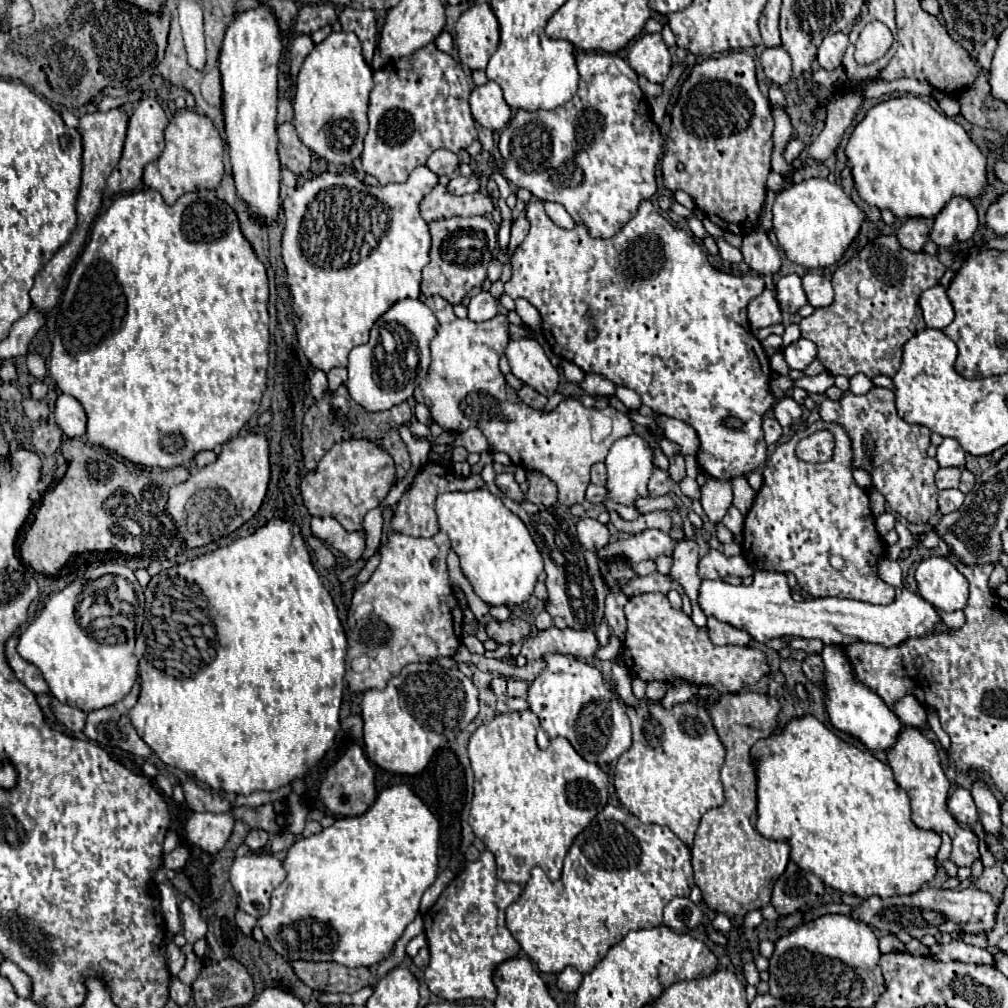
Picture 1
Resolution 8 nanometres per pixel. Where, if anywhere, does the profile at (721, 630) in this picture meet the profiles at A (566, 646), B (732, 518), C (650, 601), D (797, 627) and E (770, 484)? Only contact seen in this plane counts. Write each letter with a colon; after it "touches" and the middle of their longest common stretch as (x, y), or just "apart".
A: apart
B: apart
C: touches (722, 644)
D: touches (731, 625)
E: apart

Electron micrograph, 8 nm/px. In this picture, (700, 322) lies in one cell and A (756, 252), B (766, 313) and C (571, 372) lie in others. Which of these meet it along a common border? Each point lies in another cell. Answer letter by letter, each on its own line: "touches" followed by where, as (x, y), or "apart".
A: touches (759, 274)
B: touches (747, 306)
C: touches (575, 364)

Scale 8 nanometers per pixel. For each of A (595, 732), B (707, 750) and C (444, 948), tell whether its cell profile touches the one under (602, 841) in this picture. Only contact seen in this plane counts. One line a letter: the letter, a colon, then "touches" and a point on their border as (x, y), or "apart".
A: apart
B: touches (658, 824)
C: touches (507, 926)

